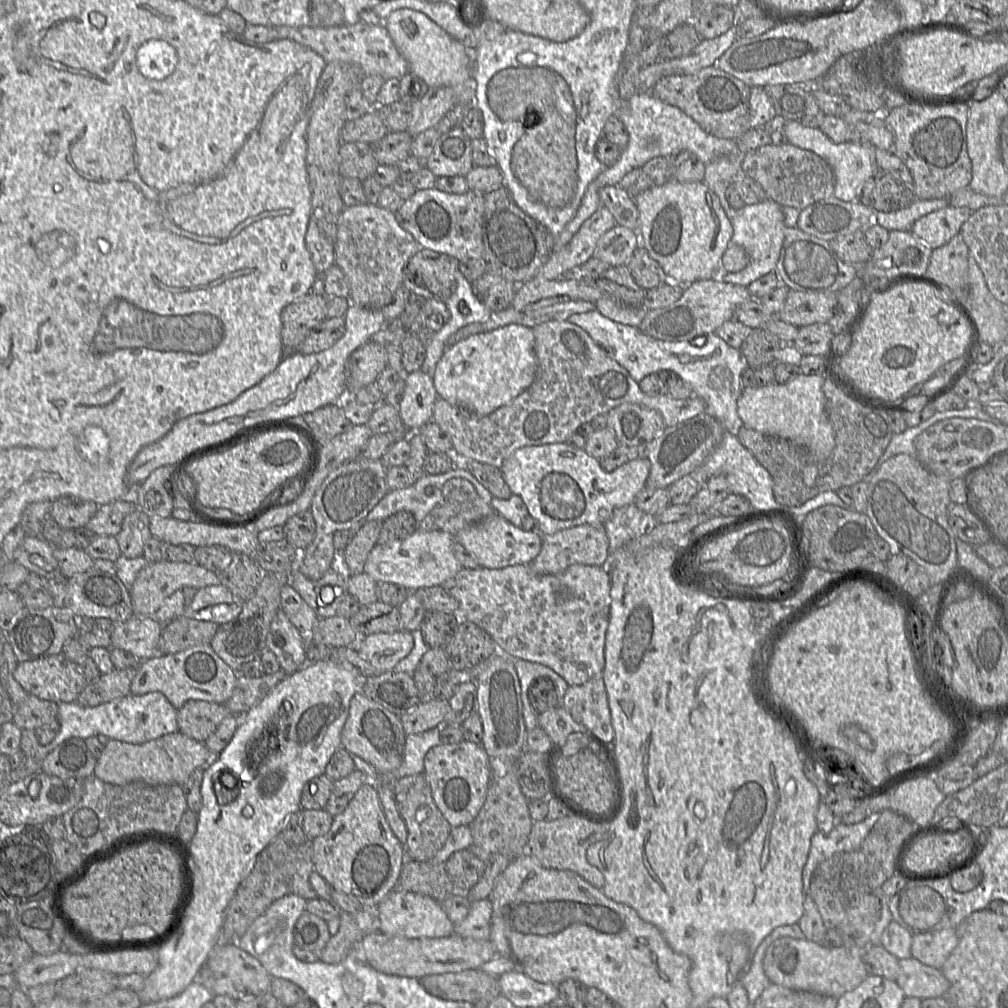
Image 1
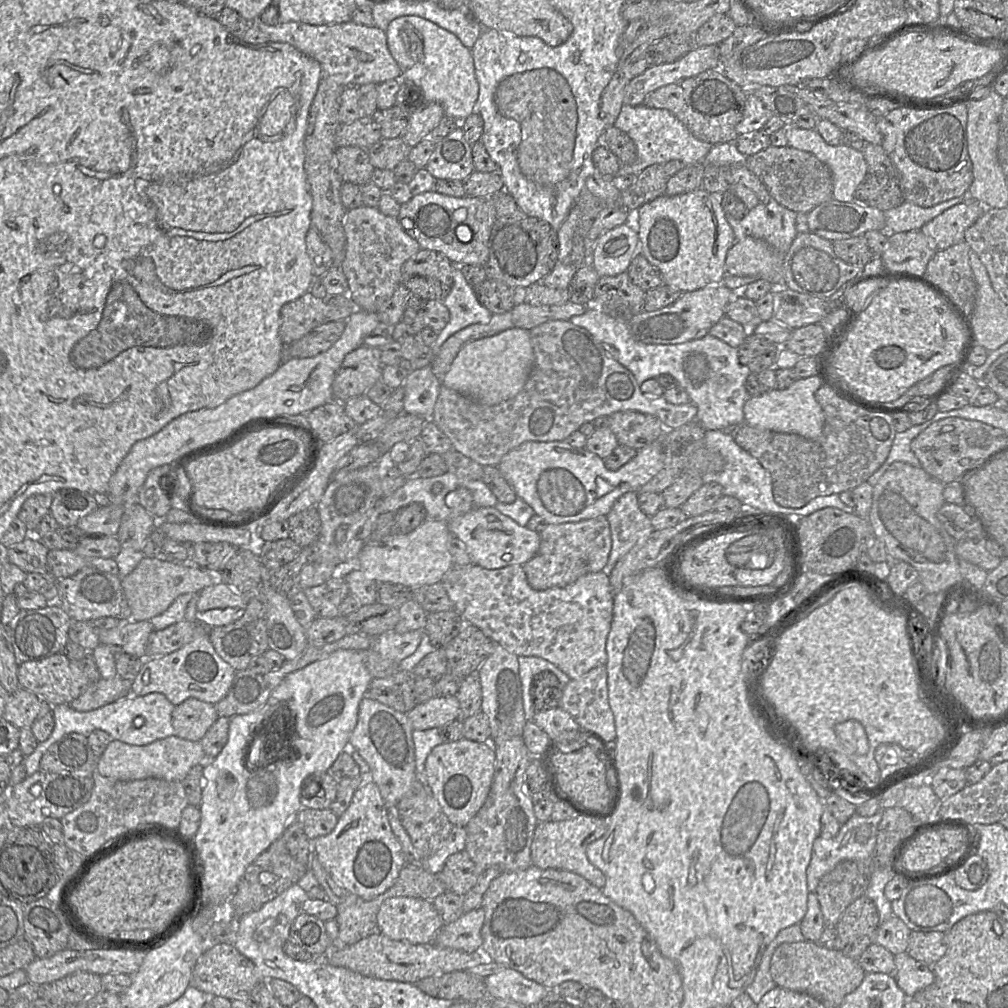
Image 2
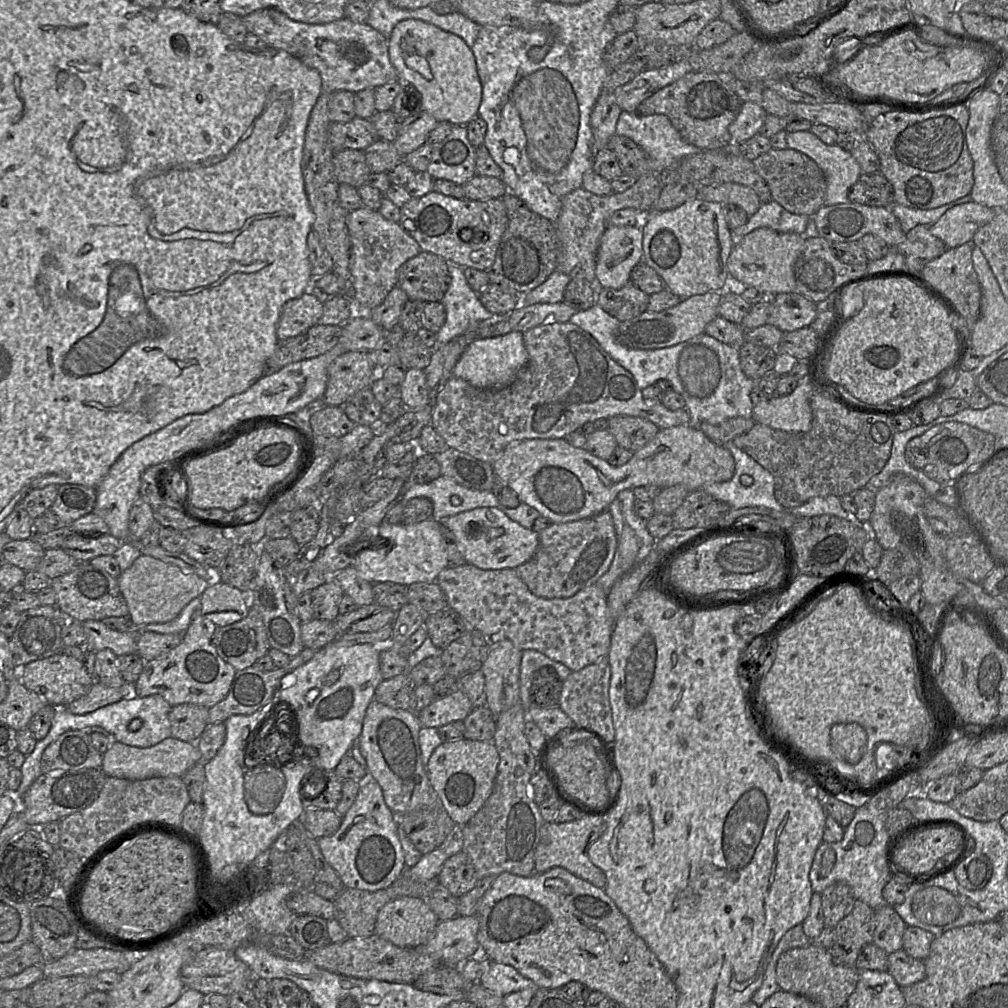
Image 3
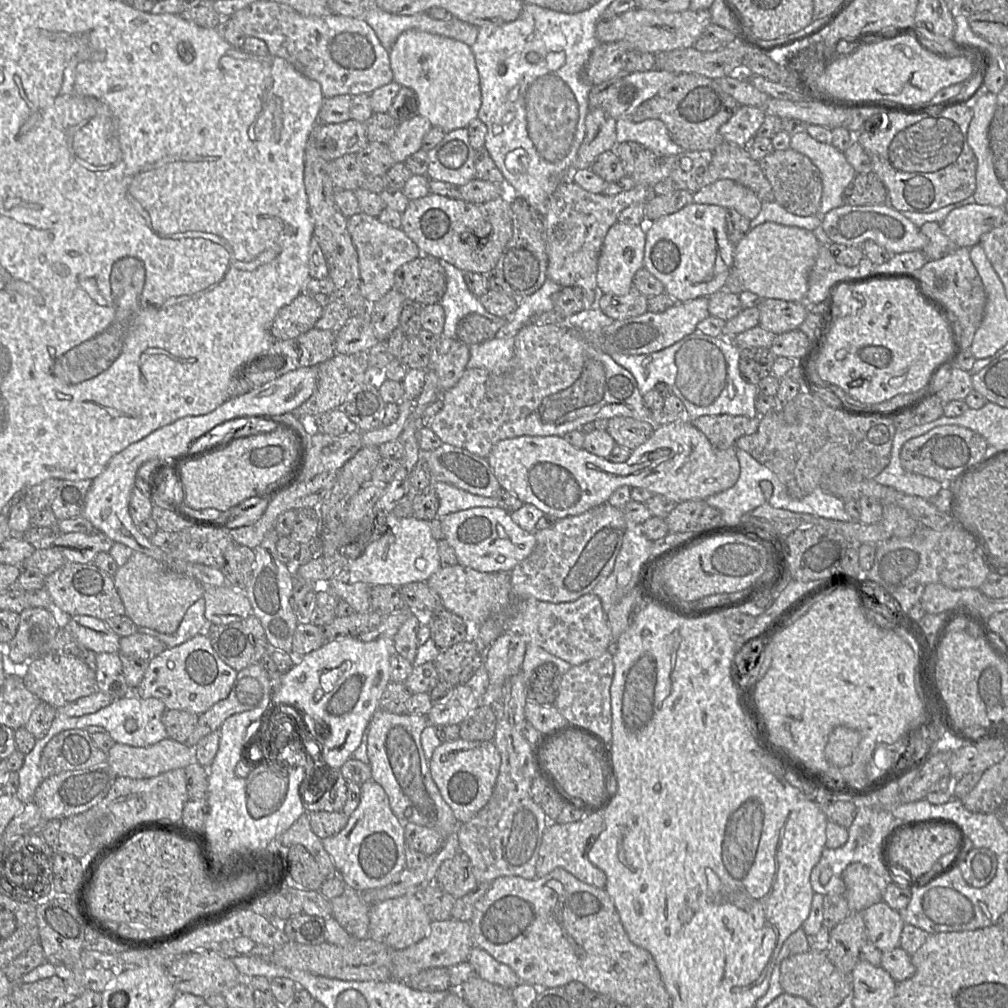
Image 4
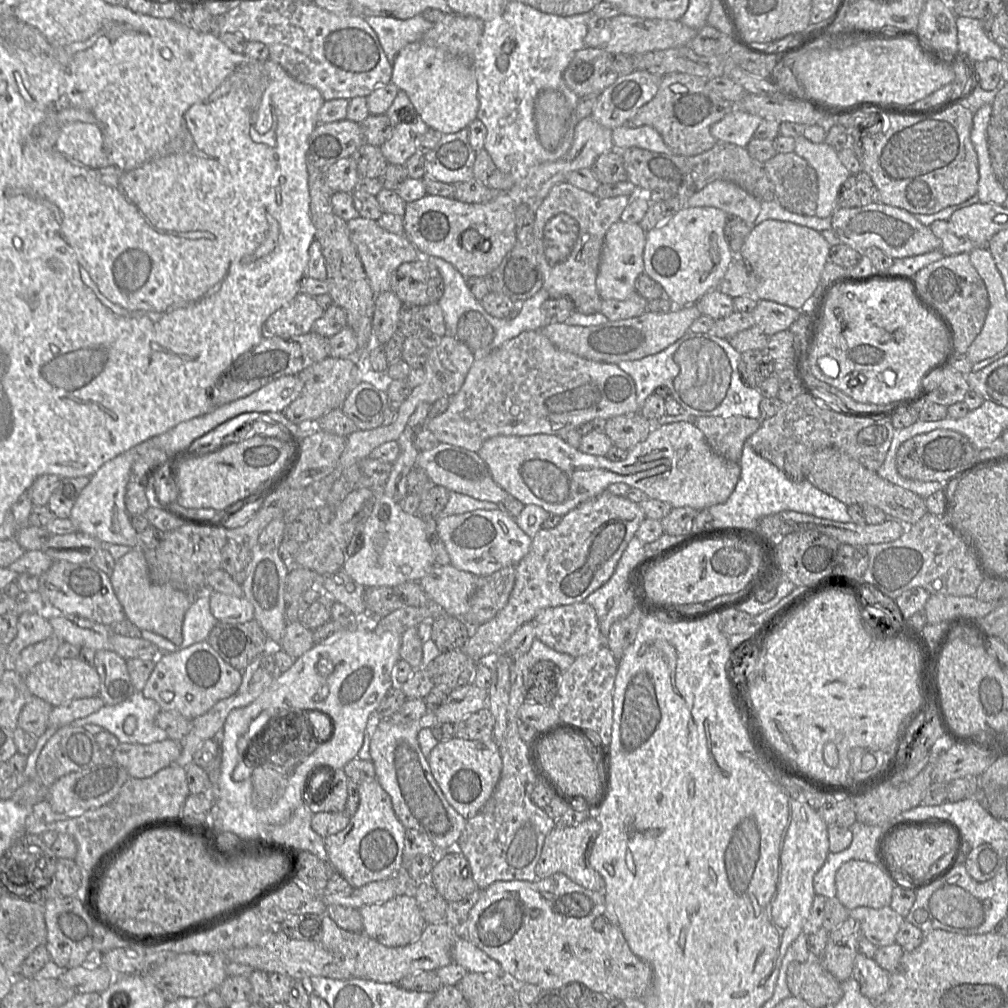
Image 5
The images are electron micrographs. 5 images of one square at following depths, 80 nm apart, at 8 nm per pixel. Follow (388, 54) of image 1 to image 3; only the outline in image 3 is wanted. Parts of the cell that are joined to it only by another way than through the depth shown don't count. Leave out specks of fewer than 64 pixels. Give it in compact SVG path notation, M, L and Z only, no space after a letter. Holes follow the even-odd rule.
M275 8L257 10L241 18L248 33L260 37L268 47L284 50L306 66L316 69L321 76L323 92L331 94L336 91L347 90L356 93L397 80L397 72L388 56L388 39L367 23L356 23L344 17L324 24L306 24L290 19Z

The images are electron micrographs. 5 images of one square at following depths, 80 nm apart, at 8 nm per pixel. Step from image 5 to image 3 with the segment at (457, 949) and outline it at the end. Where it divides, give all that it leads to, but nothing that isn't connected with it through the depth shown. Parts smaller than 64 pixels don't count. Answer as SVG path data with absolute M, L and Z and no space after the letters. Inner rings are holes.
M488 961L488 970L477 983L502 997L524 989L538 990L531 980L519 974L513 967L493 961Z

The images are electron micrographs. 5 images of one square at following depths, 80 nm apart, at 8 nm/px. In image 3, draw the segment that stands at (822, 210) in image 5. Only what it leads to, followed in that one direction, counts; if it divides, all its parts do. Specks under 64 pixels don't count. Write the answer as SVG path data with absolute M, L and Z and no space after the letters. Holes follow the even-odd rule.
M810 131L787 133L788 148L811 158L822 170L827 184L824 205L849 202L848 190L862 174L850 151L837 144L827 145Z

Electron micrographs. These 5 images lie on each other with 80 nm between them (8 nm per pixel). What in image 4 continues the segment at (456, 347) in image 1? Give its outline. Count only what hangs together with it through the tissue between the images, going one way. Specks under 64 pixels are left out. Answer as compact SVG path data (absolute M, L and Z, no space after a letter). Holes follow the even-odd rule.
M495 337L477 345L468 345L470 358L467 369L481 368L491 373L502 373L507 371L509 363L514 357L514 337Z

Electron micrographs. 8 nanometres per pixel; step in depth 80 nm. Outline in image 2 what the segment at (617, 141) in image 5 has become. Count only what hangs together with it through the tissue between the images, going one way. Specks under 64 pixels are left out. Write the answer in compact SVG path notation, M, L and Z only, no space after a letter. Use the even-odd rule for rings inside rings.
M623 105L614 126L626 133L637 148L637 158L631 164L622 164L616 176L633 174L637 176L645 168L664 165L672 160L687 165L702 165L712 144L696 139L689 130L668 110L649 108L644 105Z

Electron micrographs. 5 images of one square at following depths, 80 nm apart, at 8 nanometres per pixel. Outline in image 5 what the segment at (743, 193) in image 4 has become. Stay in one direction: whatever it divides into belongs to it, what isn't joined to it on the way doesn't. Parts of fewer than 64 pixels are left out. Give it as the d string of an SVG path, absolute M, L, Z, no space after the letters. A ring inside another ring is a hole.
M715 180L687 199L688 206L709 206L734 214L753 225L761 210L761 201L752 194L726 180Z

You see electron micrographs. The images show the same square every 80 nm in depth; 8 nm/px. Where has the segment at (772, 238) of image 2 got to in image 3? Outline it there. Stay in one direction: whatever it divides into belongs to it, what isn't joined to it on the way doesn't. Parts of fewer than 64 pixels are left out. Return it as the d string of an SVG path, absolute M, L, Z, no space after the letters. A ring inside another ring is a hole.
M776 201L762 204L759 210L749 217L747 223L732 231L735 239L758 228L769 228L779 233L796 233L804 235L807 223L811 217L798 215L787 211Z

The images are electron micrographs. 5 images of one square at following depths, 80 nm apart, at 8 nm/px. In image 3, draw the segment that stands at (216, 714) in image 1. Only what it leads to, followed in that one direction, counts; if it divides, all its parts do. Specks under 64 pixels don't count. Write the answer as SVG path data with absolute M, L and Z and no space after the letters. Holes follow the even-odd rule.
M196 704L173 706L168 714L171 737L195 742L208 725L209 708Z

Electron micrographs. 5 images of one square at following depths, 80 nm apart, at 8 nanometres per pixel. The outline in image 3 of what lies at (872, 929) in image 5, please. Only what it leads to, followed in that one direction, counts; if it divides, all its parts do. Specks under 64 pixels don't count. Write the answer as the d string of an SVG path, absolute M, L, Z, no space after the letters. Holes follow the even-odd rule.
M885 904L875 911L873 943L887 954L903 948L903 934L907 924L893 906Z

